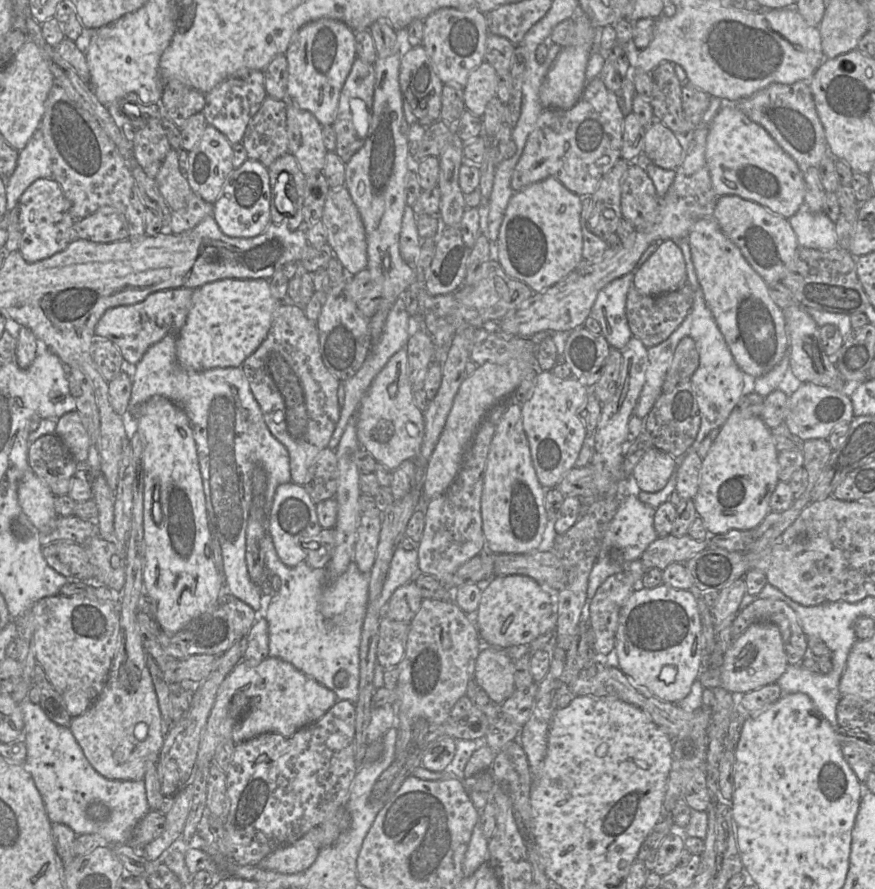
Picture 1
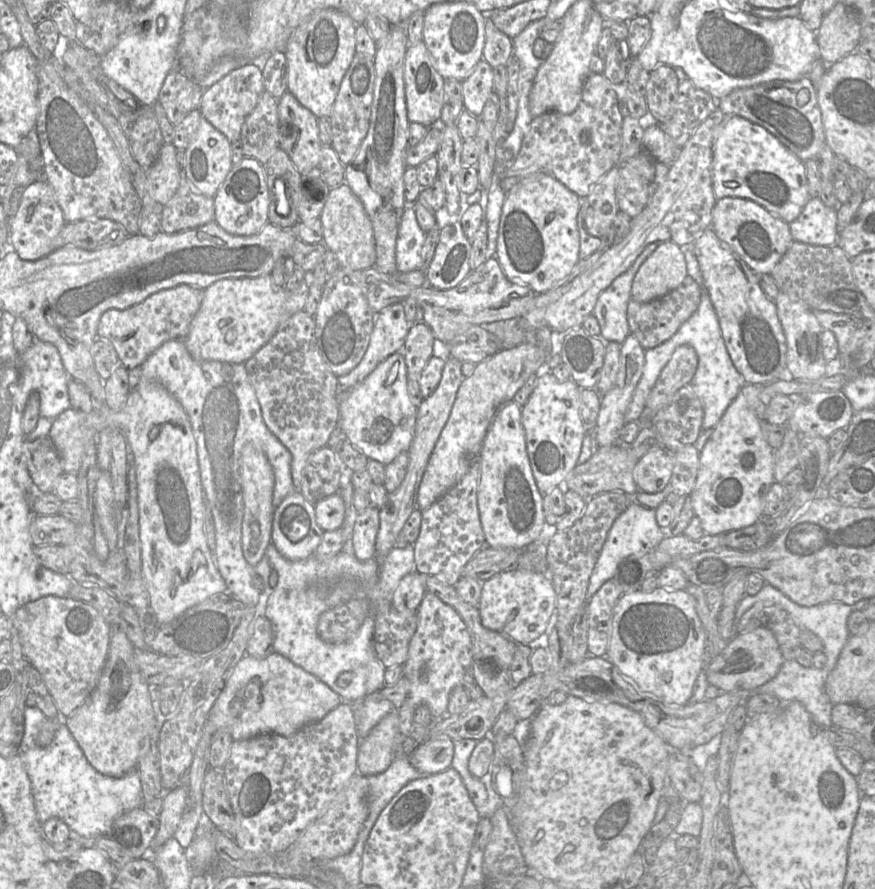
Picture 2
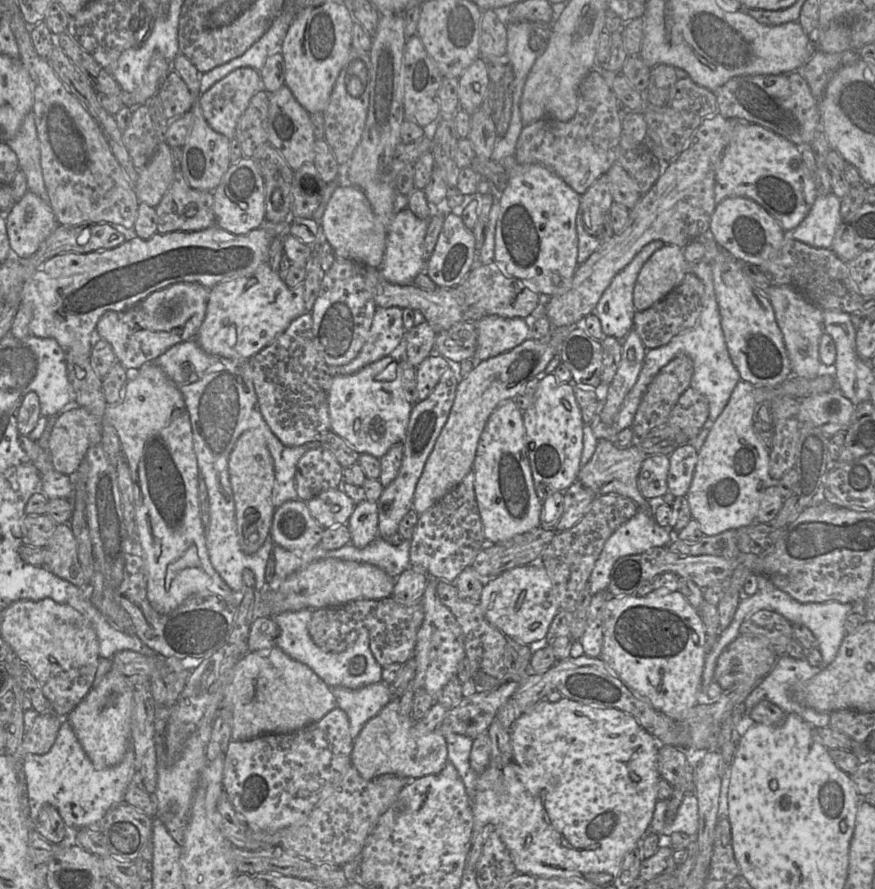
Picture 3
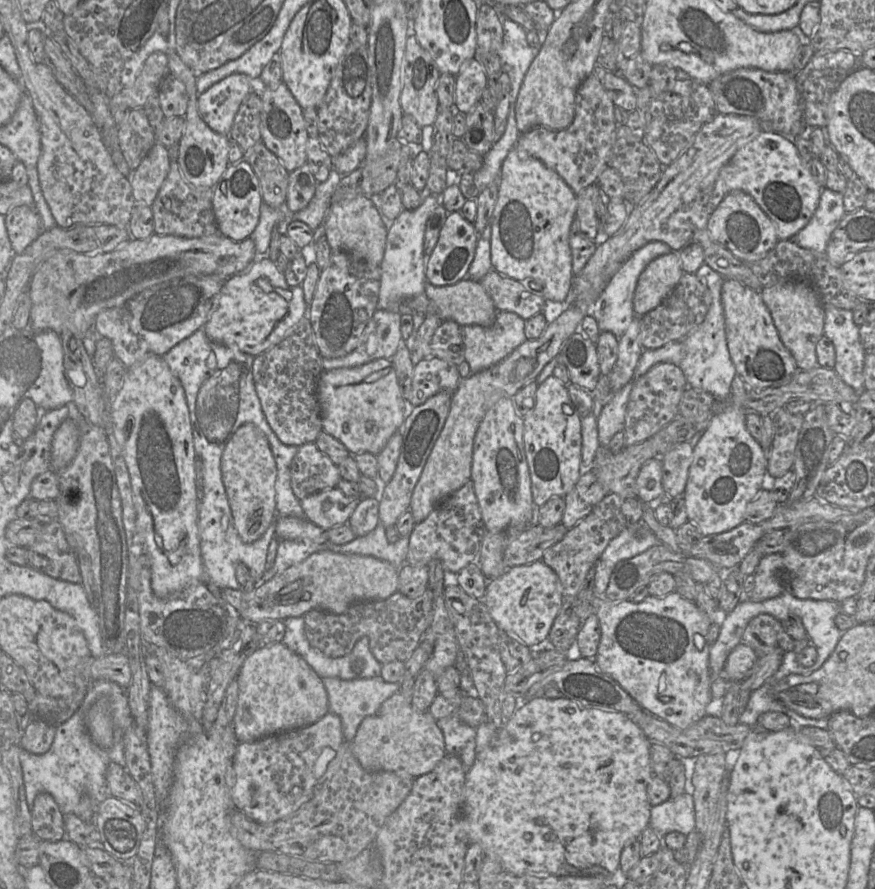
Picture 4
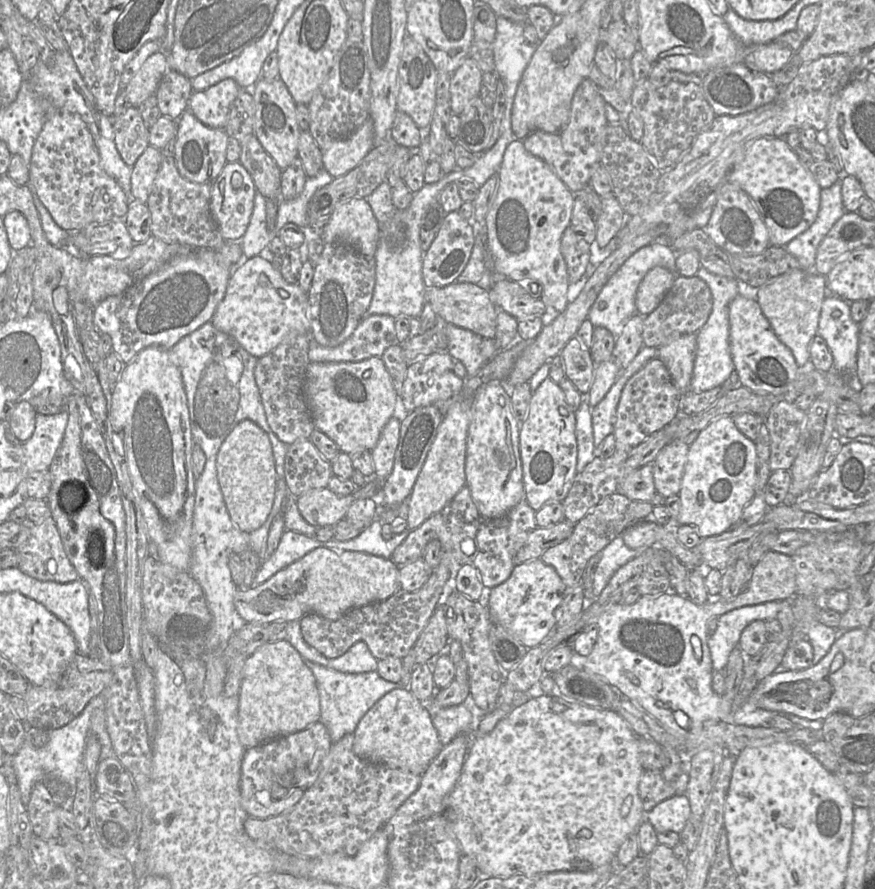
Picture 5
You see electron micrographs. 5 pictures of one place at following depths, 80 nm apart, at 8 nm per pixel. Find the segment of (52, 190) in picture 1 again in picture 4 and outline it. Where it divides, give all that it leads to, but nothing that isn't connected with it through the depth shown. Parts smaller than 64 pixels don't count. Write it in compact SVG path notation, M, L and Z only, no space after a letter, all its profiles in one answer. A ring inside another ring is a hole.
M17 206L5 215L5 226L14 255L21 254L43 232L36 206Z

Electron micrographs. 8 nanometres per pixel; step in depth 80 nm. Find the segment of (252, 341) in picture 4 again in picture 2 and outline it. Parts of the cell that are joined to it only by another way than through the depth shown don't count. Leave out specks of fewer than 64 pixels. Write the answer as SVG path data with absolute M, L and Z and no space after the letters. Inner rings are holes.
M266 274L258 277L221 279L204 289L201 305L184 338L195 360L245 363L264 346L291 316L304 310L309 295L310 274L294 291L277 286Z

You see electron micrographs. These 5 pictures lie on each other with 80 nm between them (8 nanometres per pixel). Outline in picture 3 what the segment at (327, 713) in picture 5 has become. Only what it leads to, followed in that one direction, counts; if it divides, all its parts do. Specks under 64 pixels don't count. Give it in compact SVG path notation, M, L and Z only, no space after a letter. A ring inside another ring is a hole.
M382 681L355 690L343 686L329 688L336 698L337 707L348 716L350 735L353 739L392 699L389 685Z

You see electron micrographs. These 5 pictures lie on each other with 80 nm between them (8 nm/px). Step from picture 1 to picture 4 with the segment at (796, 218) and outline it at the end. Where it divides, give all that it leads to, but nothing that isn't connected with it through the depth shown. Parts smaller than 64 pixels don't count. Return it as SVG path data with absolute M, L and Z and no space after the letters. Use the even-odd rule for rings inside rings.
M822 188L813 216L791 240L802 248L824 253L832 232L845 214L843 194Z

